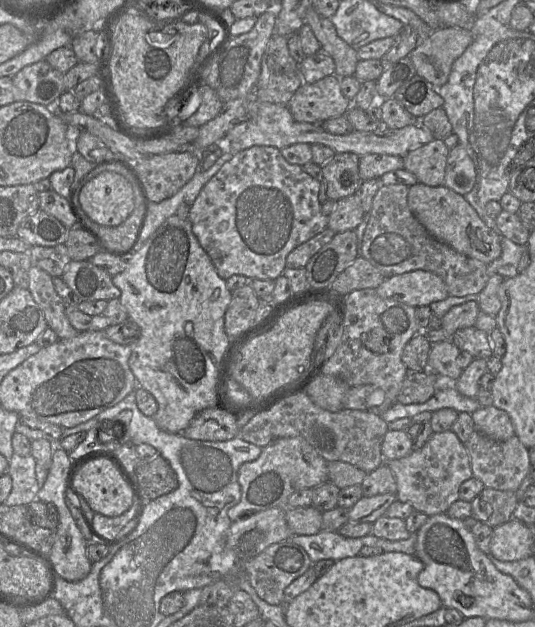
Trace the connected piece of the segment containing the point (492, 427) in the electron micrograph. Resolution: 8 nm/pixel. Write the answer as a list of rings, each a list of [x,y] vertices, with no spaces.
[[[495,406],[480,407],[471,414],[476,431],[496,441],[507,441],[515,435],[513,423],[502,409]]]

